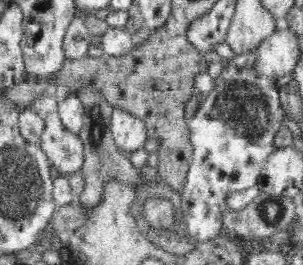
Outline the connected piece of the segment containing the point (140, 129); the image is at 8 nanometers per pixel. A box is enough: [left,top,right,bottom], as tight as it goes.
[110,107,148,154]

